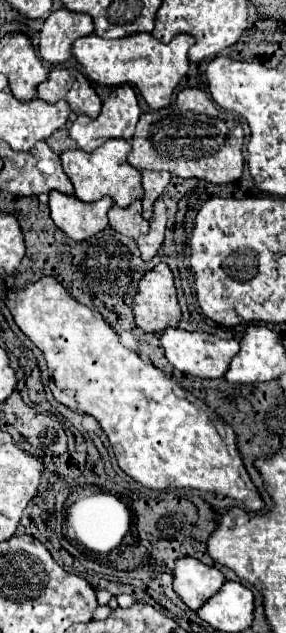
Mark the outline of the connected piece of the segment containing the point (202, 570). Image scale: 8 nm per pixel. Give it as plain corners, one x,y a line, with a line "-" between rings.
183,556
177,558
173,570
173,590
191,610
199,610
199,606
211,598
225,582
225,576
203,562

